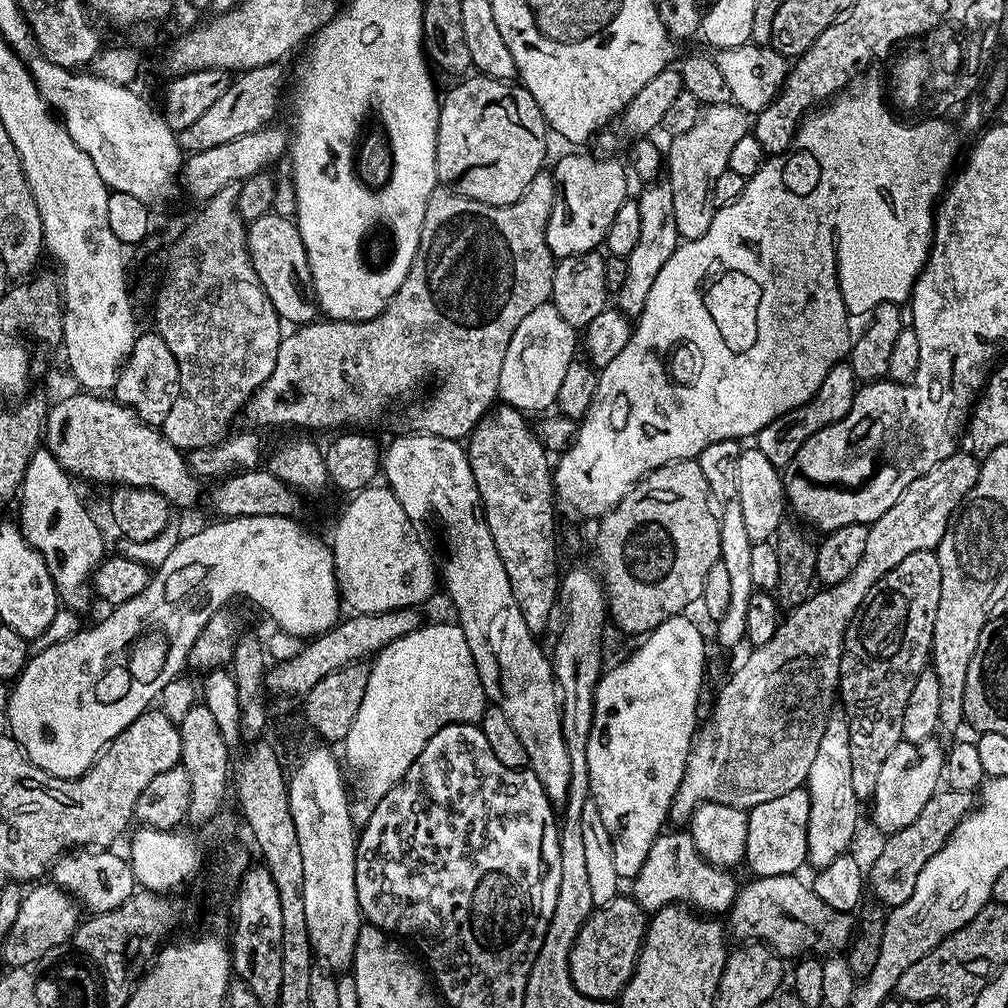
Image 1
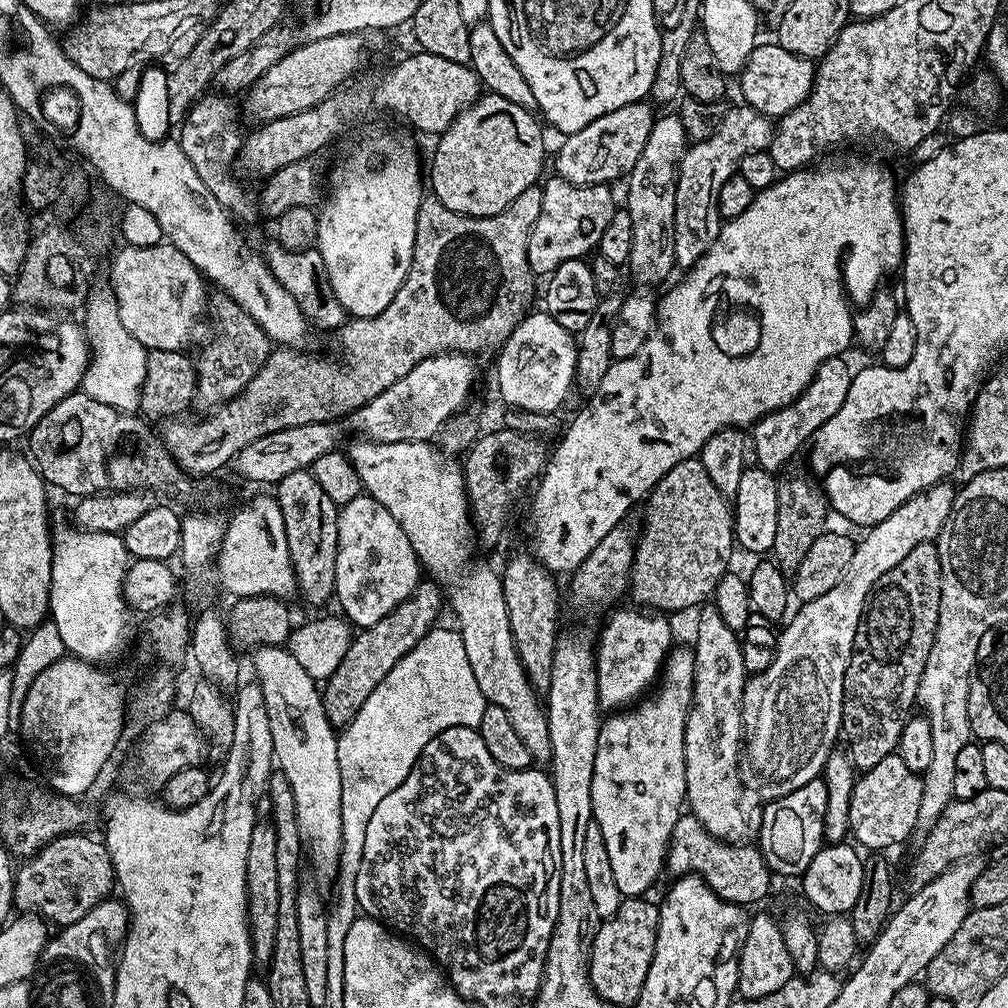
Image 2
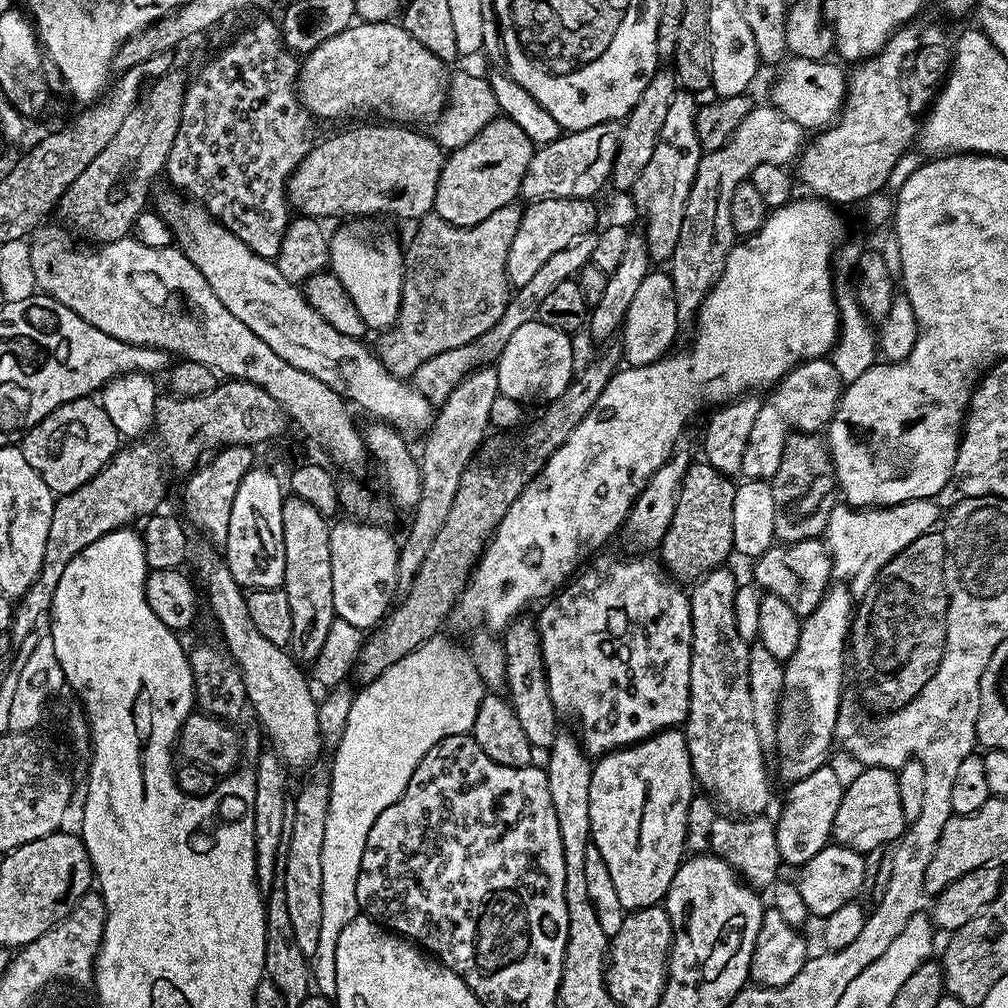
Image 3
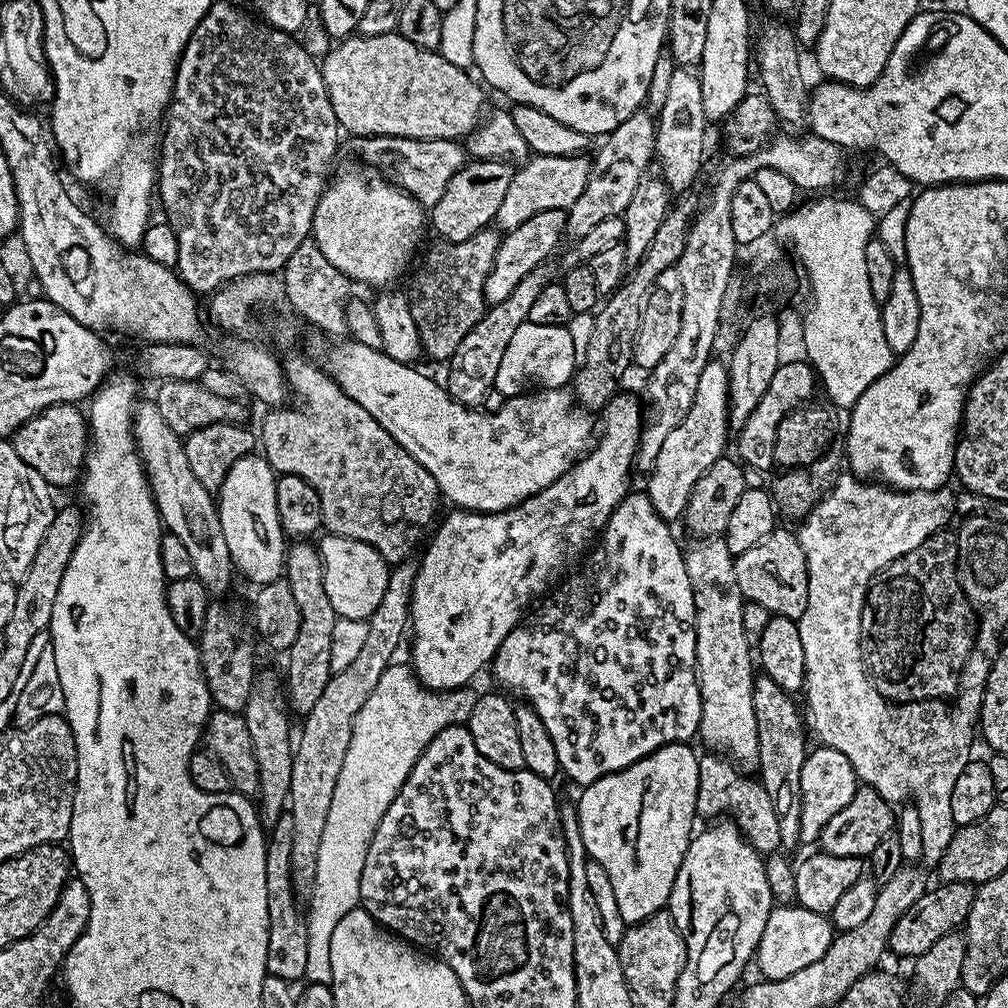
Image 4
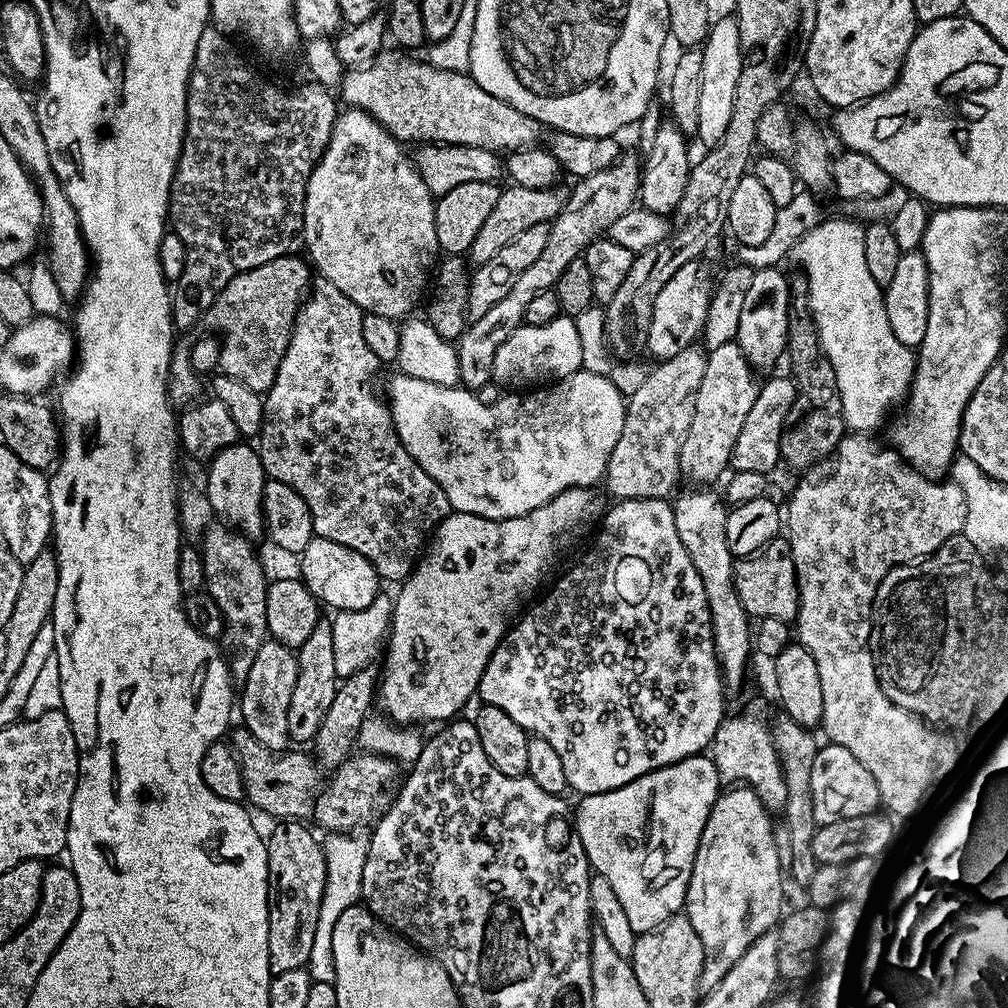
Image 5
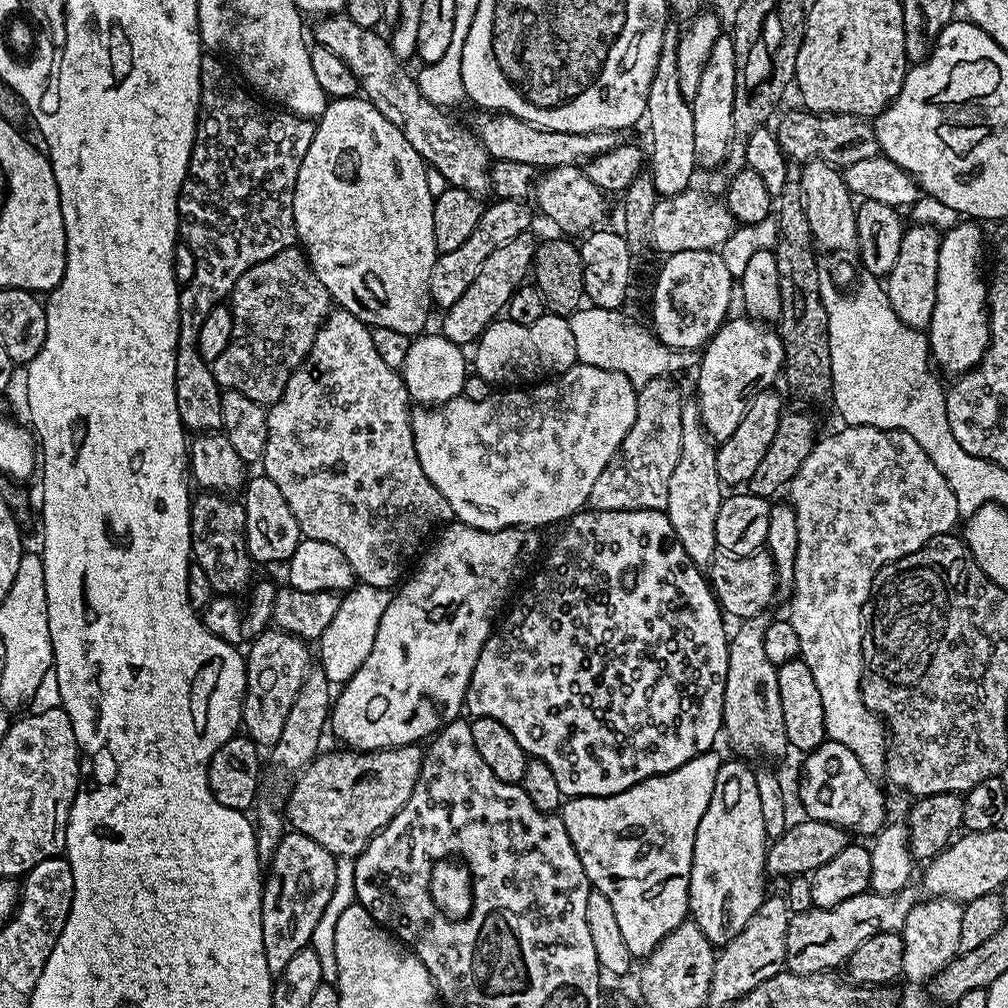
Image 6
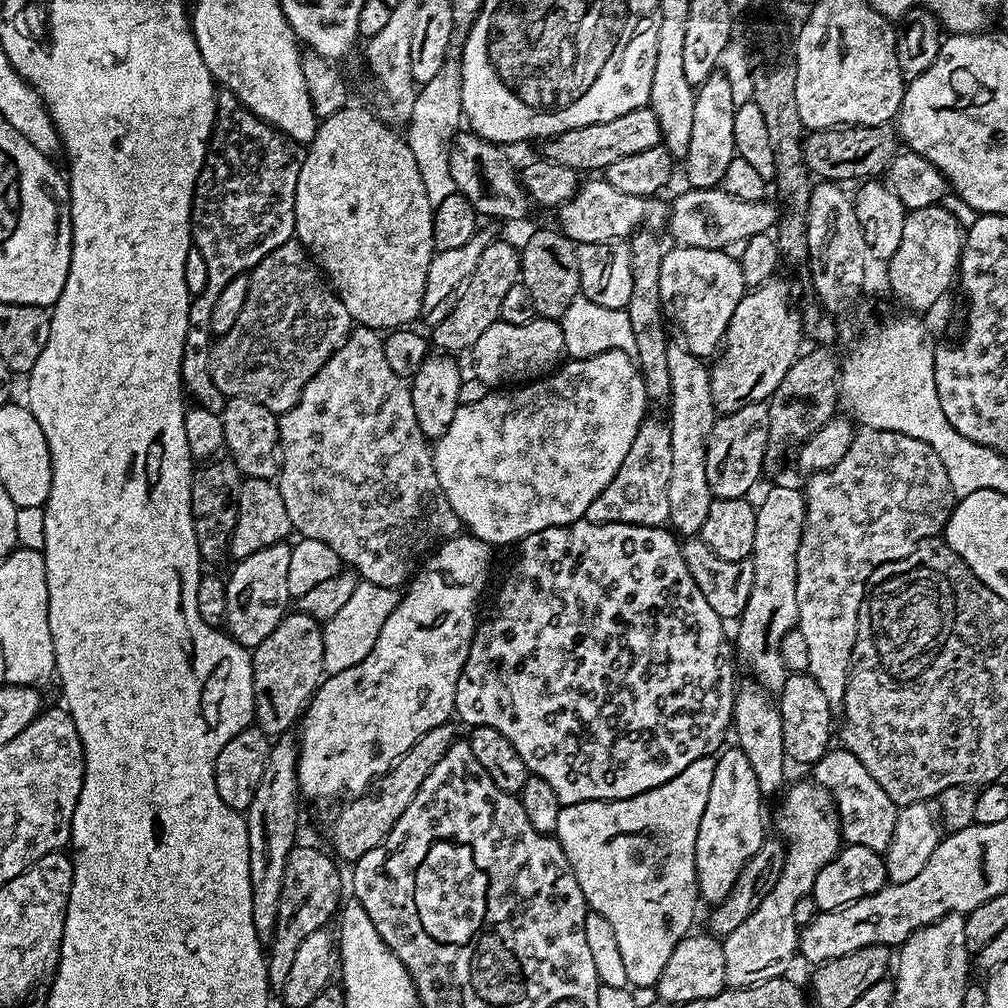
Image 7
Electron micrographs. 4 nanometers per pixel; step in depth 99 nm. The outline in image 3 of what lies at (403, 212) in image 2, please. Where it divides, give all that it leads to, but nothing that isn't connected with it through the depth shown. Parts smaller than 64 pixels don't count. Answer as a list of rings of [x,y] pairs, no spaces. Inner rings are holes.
[[[332,232],[328,245],[330,270],[346,286],[346,294],[362,314],[365,329],[387,330],[395,324],[404,285],[404,252],[392,240],[371,244],[356,232]]]

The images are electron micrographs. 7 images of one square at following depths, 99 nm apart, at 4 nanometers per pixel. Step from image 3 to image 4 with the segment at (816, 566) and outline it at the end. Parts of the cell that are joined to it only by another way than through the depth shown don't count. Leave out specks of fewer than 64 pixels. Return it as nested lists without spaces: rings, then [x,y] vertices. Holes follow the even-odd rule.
[[[783,526],[773,528],[769,536],[758,542],[758,546],[750,546],[750,550],[735,557],[735,562],[736,581],[745,601],[766,606],[766,610],[773,616],[800,621],[808,597],[808,563],[795,531],[787,532]]]

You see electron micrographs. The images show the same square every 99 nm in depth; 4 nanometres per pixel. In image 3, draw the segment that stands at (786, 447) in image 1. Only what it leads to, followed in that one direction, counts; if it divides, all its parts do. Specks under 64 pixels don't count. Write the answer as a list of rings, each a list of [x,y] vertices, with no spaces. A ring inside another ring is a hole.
[[[821,358],[803,360],[798,366],[794,366],[763,397],[758,418],[754,418],[754,426],[750,430],[748,443],[750,464],[756,467],[755,475],[759,479],[771,481],[782,458],[782,446],[790,433],[819,433],[827,429],[832,415],[836,413],[836,407],[840,404],[841,391],[842,381],[838,372],[834,370],[831,359]]]

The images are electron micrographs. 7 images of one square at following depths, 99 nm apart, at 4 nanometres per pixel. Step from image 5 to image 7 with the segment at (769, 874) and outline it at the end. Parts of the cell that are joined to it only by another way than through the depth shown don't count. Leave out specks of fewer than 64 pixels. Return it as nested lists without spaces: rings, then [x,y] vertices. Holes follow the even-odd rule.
[[[725,747],[715,757],[714,782],[710,782],[710,798],[706,798],[696,839],[696,891],[708,906],[715,906],[728,897],[744,864],[758,854],[766,839],[766,816],[764,820],[760,813],[762,797],[758,778],[754,778],[754,769],[740,747],[731,747]]]

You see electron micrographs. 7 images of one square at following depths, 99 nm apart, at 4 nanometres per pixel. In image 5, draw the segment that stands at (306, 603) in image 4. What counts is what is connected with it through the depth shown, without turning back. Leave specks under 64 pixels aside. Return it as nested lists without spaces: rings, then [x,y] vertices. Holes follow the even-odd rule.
[[[321,618],[306,642],[295,649],[298,676],[294,678],[294,690],[290,693],[290,710],[286,713],[288,723],[289,741],[304,746],[304,743],[315,741],[318,726],[322,724],[322,718],[326,716],[326,710],[330,708],[330,702],[334,700],[334,694],[338,687],[338,677],[334,664],[334,636],[331,634],[332,621]]]

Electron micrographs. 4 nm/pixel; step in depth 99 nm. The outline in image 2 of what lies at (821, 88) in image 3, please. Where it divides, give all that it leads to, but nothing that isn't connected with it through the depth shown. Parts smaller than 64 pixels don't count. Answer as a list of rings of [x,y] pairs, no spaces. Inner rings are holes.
[[[778,42],[772,44],[757,43],[756,49],[750,54],[748,64],[739,73],[740,92],[744,95],[743,103],[747,107],[758,110],[769,118],[785,116],[803,102],[816,81],[816,64],[807,56],[790,54]]]

